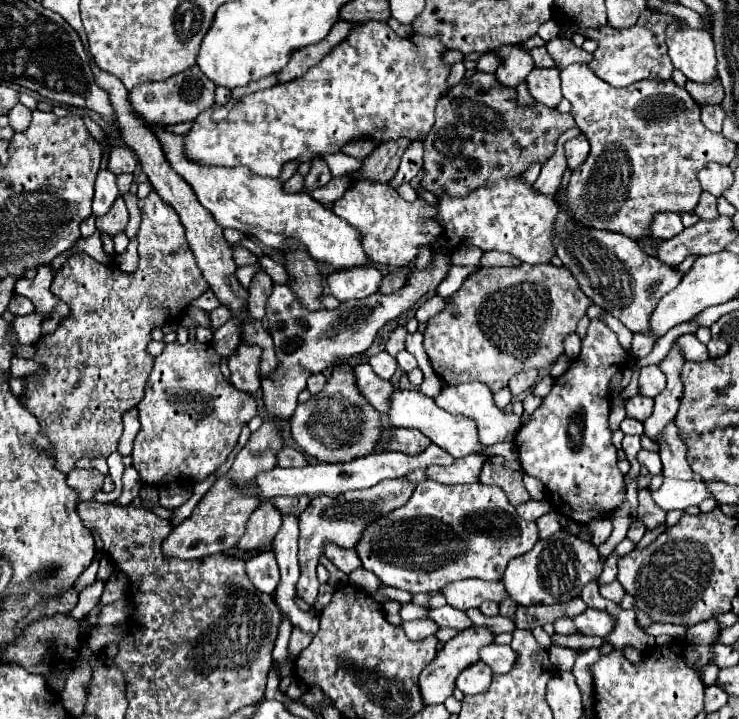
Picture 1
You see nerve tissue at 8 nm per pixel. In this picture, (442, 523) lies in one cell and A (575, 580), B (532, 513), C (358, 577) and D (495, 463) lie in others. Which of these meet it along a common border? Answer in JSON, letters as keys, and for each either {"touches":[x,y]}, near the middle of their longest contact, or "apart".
{"A":{"touches":[516,557]},"B":{"touches":[521,516]},"C":{"touches":[373,573]},"D":{"touches":[499,487]}}

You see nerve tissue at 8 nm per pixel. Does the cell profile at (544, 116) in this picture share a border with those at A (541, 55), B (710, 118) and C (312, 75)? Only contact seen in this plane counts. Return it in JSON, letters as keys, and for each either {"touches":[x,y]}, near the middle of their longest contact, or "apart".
{"A":"apart","B":"apart","C":{"touches":[434,115]}}

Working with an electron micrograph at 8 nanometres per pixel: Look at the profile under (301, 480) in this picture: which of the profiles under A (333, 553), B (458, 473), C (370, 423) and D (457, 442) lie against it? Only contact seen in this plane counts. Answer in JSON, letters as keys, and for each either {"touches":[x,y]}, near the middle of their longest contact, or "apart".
{"A":"apart","B":{"touches":[440,465]},"C":{"touches":[347,461]},"D":{"touches":[444,449]}}

